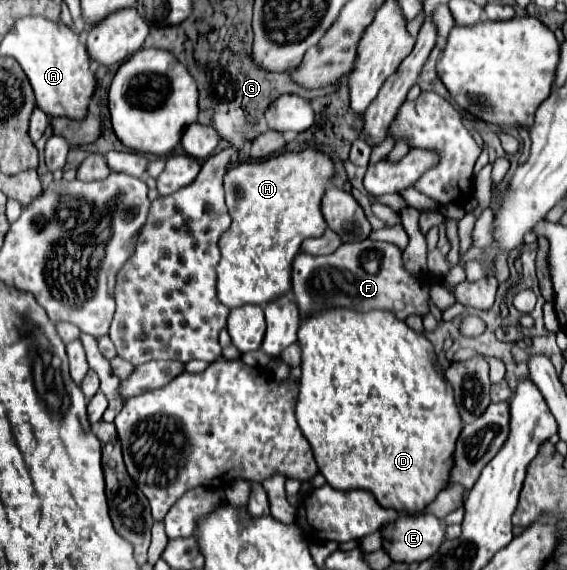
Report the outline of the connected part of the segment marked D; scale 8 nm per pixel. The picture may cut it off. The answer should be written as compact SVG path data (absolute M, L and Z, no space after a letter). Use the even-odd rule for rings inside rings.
M334 307L334 309L322 309L318 313L312 315L304 315L300 321L300 331L298 331L298 343L302 349L302 377L298 381L298 399L296 399L296 419L298 425L304 433L304 437L308 439L314 459L318 463L320 473L326 477L328 485L332 485L334 489L366 489L370 491L376 501L386 507L386 509L396 509L396 511L408 511L408 513L418 513L422 507L426 507L430 501L436 499L436 495L446 487L446 479L448 479L448 471L452 465L452 451L454 451L454 443L460 435L462 429L462 421L454 403L454 391L452 385L444 379L444 373L438 371L438 359L434 353L432 343L426 339L424 333L418 333L414 329L410 329L404 321L396 319L396 315L392 315L392 311L382 311L382 309L374 309L374 311L354 311L354 309L344 309L344 307Z

